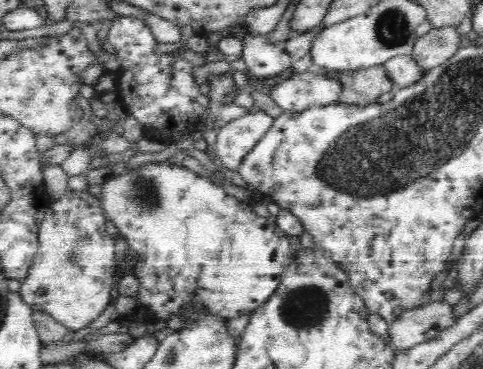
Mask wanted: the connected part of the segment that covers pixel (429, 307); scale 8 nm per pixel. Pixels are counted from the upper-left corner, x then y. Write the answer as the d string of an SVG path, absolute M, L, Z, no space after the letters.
M431 298L418 306L403 310L388 326L391 345L397 351L415 347L420 343L439 337L443 331L453 327L462 316L455 311L455 305L449 305L446 300Z

